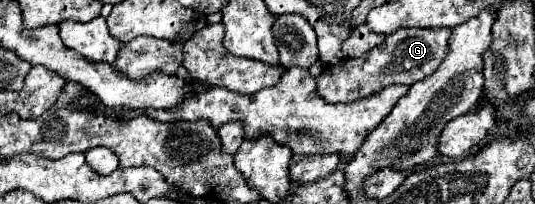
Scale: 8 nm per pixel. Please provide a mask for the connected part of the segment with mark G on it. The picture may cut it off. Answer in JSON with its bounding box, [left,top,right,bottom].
[316,28,450,104]

